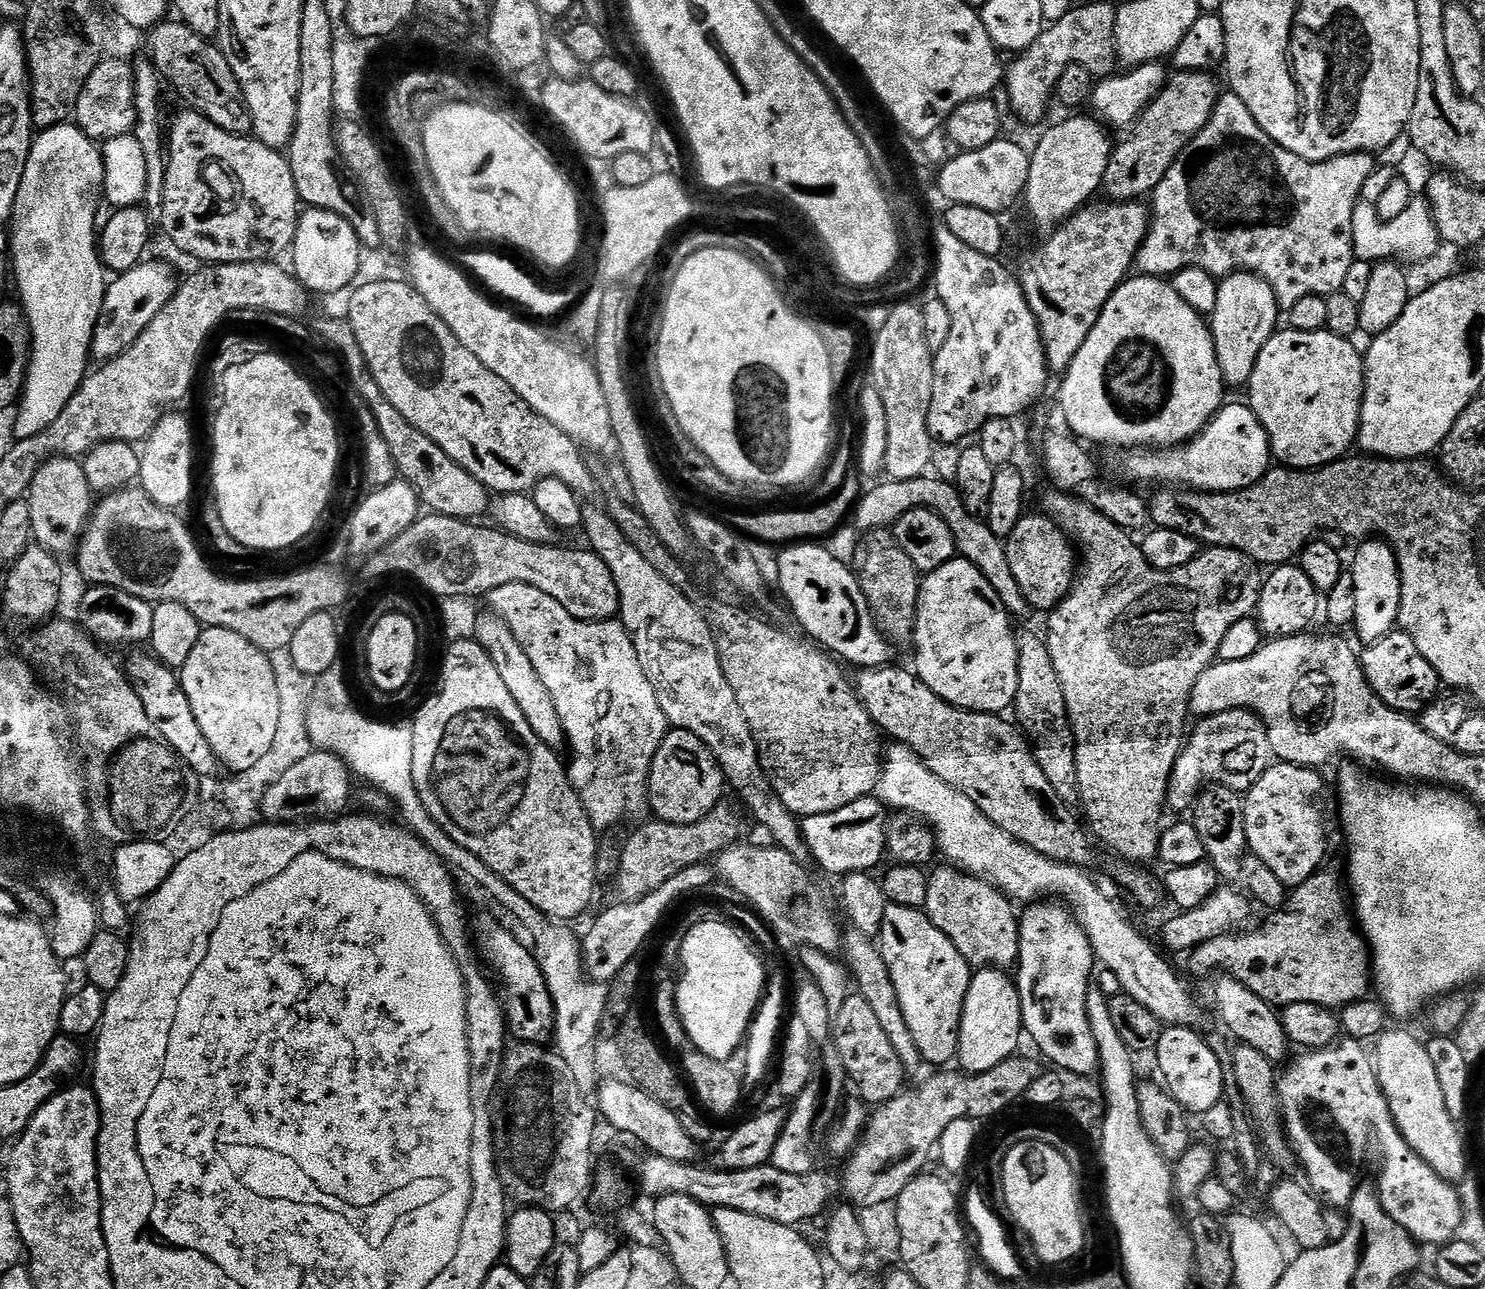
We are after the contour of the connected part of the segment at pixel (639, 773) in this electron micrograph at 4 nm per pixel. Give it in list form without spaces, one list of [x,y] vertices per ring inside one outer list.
[[[525,584],[498,586],[498,590],[488,593],[486,600],[492,603],[491,611],[508,623],[522,650],[530,654],[530,662],[534,662],[538,678],[546,682],[546,690],[550,690],[550,698],[554,698],[568,748],[572,750],[568,776],[580,795],[591,824],[598,832],[604,832],[629,815],[636,816],[645,811],[652,759],[668,735],[670,725],[662,706],[658,706],[656,688],[646,678],[642,662],[638,662],[634,642],[621,621],[616,618],[599,622],[579,620],[562,610],[550,594],[542,594],[542,590],[534,590],[534,586]]]

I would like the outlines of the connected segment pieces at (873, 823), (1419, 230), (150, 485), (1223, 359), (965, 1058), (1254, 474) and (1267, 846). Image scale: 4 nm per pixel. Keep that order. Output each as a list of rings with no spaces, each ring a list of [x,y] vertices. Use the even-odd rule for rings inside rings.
[[[875,795],[858,798],[858,802],[850,802],[850,806],[842,806],[842,810],[834,810],[830,814],[814,814],[802,820],[804,841],[808,847],[808,855],[820,863],[824,872],[835,878],[843,878],[855,872],[871,873],[872,868],[880,864],[880,855],[885,855],[888,847],[889,813],[883,800]]]
[[[1414,198],[1398,218],[1385,221],[1376,215],[1375,207],[1363,202],[1357,204],[1352,215],[1352,241],[1356,243],[1357,257],[1369,262],[1388,262],[1395,258],[1400,262],[1409,260],[1412,264],[1420,264],[1442,248],[1432,207],[1424,198]]]
[[[175,415],[162,417],[143,441],[138,484],[158,506],[180,510],[192,496],[192,428],[186,417]]]
[[[1232,272],[1218,283],[1218,306],[1210,317],[1214,338],[1214,350],[1218,354],[1218,366],[1229,389],[1243,389],[1254,374],[1254,362],[1262,354],[1262,346],[1278,331],[1282,309],[1270,282],[1252,272]]]
[[[982,968],[973,975],[972,985],[966,994],[964,1013],[960,1023],[960,1050],[958,1053],[958,1064],[961,1064],[965,1073],[973,1076],[981,1076],[984,1072],[993,1072],[1002,1067],[1008,1060],[1017,1055],[1020,1048],[1020,1036],[1022,1040],[1022,1029],[1024,1019],[1022,1018],[1022,1006],[1020,995],[1016,989],[1015,979],[1007,971],[996,968]]]
[[[1225,403],[1208,425],[1186,444],[1171,450],[1132,450],[1120,460],[1124,476],[1133,485],[1179,486],[1198,492],[1245,492],[1270,470],[1272,447],[1262,422],[1247,403]]]
[[[1283,762],[1273,763],[1262,774],[1262,778],[1258,778],[1258,782],[1254,782],[1254,786],[1243,797],[1245,810],[1245,826],[1246,826],[1246,842],[1251,855],[1257,856],[1262,862],[1266,862],[1266,867],[1278,878],[1278,882],[1284,884],[1285,889],[1295,890],[1303,887],[1304,883],[1315,876],[1317,872],[1325,867],[1324,855],[1328,852],[1328,828],[1324,825],[1324,808],[1320,805],[1320,799],[1324,796],[1324,780],[1320,777],[1321,773],[1315,768],[1303,768],[1297,764],[1285,764]]]

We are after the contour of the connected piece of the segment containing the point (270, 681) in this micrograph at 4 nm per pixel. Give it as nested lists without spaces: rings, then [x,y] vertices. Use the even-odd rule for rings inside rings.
[[[205,627],[190,653],[190,658],[179,669],[178,677],[186,698],[190,698],[190,710],[194,718],[198,718],[198,726],[202,726],[202,734],[206,734],[210,750],[214,750],[227,771],[229,768],[229,773],[239,774],[250,770],[254,762],[258,762],[276,747],[275,735],[278,731],[281,703],[269,653],[258,650],[258,646],[246,642],[242,634],[234,634],[234,630]]]

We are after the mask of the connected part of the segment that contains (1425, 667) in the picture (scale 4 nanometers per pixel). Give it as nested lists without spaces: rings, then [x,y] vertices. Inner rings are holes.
[[[1393,630],[1363,650],[1365,652],[1361,651],[1359,657],[1366,682],[1370,682],[1374,694],[1378,694],[1386,706],[1399,712],[1420,714],[1437,699],[1439,692],[1436,691],[1442,688],[1440,675],[1434,666],[1430,666],[1430,662],[1426,662],[1426,658],[1422,658],[1422,654],[1418,654],[1418,646],[1414,646],[1414,638],[1410,638],[1410,634]]]

